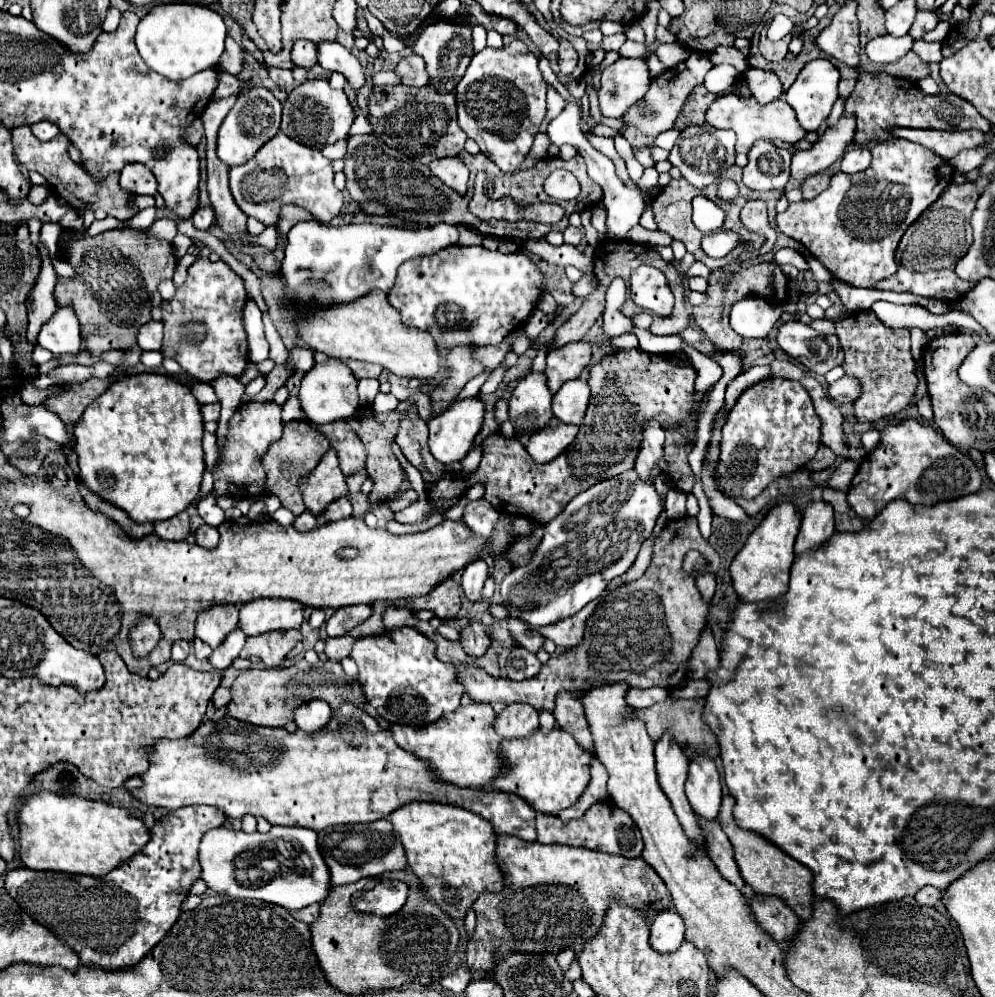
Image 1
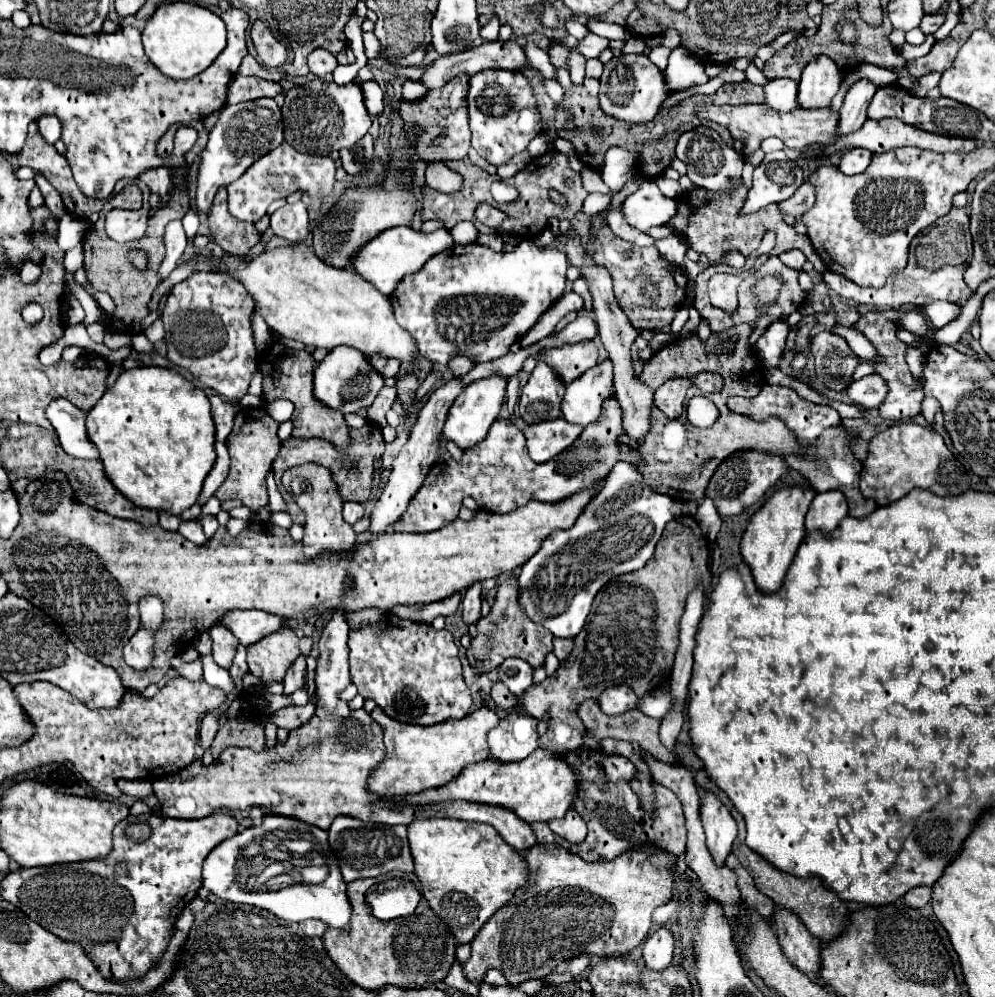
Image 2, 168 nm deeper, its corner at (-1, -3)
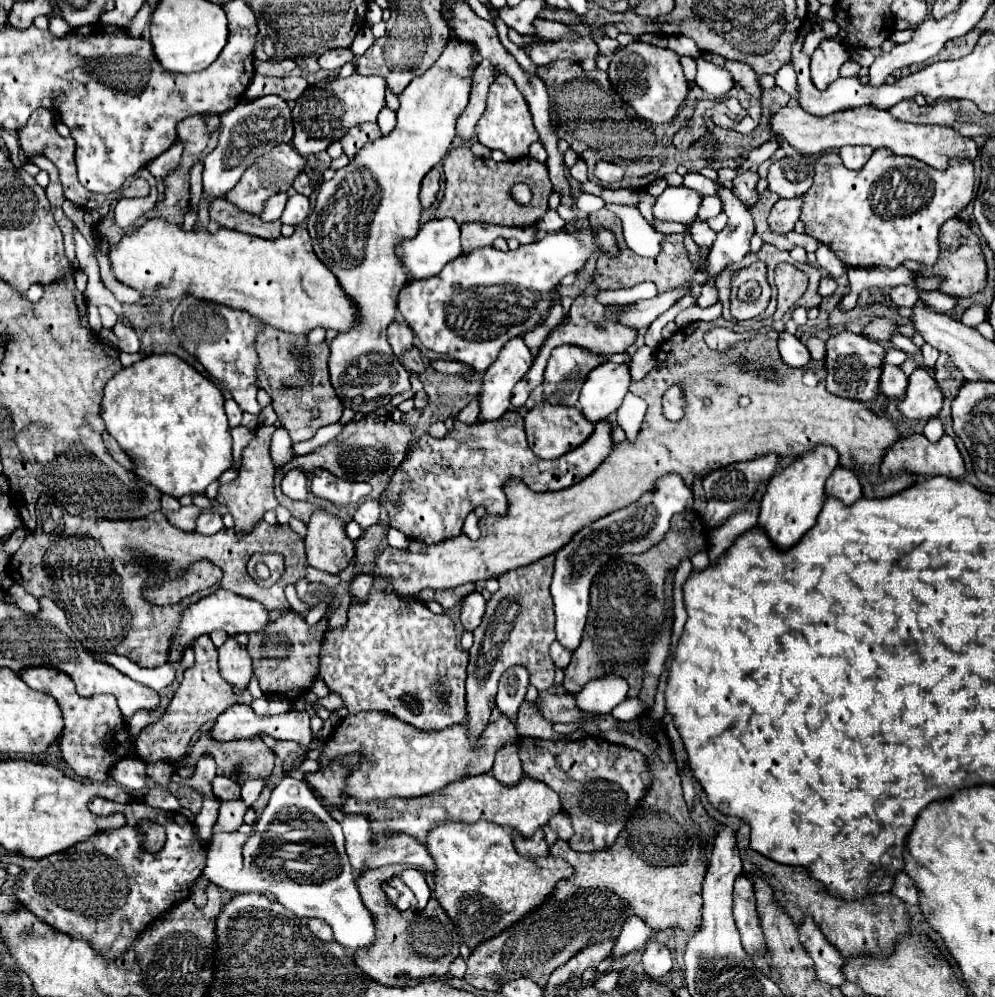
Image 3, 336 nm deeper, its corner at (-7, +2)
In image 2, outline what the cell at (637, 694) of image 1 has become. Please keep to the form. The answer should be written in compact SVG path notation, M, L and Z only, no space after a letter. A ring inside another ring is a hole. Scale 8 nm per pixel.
M617 685L617 687L605 689L605 693L601 693L601 697L597 697L595 701L603 713L619 715L619 713L625 713L627 709L635 707L637 695L627 685Z

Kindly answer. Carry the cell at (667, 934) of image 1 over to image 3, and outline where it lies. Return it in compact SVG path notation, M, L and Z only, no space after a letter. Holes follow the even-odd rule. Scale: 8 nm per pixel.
M647 942L643 950L643 970L649 978L661 978L673 966L671 952L661 942Z

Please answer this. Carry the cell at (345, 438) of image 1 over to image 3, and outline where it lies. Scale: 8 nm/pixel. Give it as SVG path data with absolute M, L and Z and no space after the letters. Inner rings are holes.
M267 326L259 334L257 354L259 354L257 384L259 388L267 390L267 394L271 396L275 410L279 410L279 420L287 428L293 442L309 440L317 432L317 428L341 420L343 406L329 382L329 370L327 370L329 346L327 344L309 346L305 342L305 336L287 334L283 330ZM313 410L319 410L319 414L313 416Z

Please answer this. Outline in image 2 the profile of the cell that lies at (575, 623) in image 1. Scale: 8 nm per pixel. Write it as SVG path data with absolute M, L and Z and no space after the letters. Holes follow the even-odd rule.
M553 639L553 653L559 661L565 661L573 651L573 639Z

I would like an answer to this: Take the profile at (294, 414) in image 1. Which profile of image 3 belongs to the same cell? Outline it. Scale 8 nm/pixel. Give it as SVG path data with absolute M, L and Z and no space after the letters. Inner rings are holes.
M277 428L273 434L273 442L271 442L271 456L277 464L277 468L281 468L283 464L287 464L293 458L291 452L291 438L287 436L285 428Z

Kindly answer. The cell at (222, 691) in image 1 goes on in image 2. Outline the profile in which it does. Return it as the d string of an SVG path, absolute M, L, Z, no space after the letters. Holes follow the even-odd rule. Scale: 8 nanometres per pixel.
M207 713L205 719L201 721L201 729L199 729L199 747L205 749L205 751L211 747L213 737L215 737L215 733L217 733L217 719L219 719L217 713Z

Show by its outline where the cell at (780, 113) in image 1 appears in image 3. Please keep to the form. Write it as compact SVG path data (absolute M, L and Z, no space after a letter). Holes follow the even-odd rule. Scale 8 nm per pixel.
M787 104L771 116L771 132L773 132L775 140L781 140L781 142L785 140L797 152L803 152L803 154L825 154L831 150L837 152L849 144L867 144L875 150L889 148L895 154L923 160L935 168L947 168L947 160L951 156L963 156L963 158L973 160L979 154L975 140L961 136L953 128L919 126L919 124L911 124L911 122L901 122L901 120L893 118L887 110L879 110L879 108L871 108L871 106L839 110L831 116L819 118L819 116L811 116L811 114L803 112L803 108L795 106L795 104Z

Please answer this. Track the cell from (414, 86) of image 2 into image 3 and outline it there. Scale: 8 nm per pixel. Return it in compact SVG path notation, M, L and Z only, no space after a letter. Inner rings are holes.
M465 42L447 44L439 60L427 72L411 80L411 84L399 94L401 108L397 110L397 126L391 130L391 134L367 144L345 168L337 170L329 182L323 182L317 194L317 206L307 218L307 230L313 238L315 254L337 276L337 280L343 284L343 290L355 300L355 304L359 304L359 314L363 314L363 322L359 324L359 328L355 328L355 332L337 336L331 342L329 356L331 384L341 404L355 412L371 412L391 402L393 396L411 388L409 372L401 366L399 360L395 360L391 346L387 344L387 326L395 318L397 294L407 282L407 276L393 248L399 240L411 238L419 230L419 218L423 212L423 206L419 202L421 180L435 164L443 160L453 142L455 120L467 106L471 72L477 66L477 62L473 62L471 58L473 48L473 44Z

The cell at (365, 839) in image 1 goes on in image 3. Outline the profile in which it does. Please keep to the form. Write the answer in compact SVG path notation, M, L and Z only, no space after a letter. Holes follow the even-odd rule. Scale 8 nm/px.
M335 810L331 812L339 824L343 826L343 834L345 834L345 848L347 848L347 856L349 856L349 862L351 866L357 870L357 872L365 872L365 870L375 870L375 868L381 868L381 866L389 866L389 864L409 864L413 868L421 868L421 870L429 870L433 872L435 870L435 864L429 856L429 852L425 850L425 846L415 838L415 836L409 836L405 832L391 832L391 834L385 834L385 832L373 832L371 830L371 820L363 814L343 814L341 810Z

